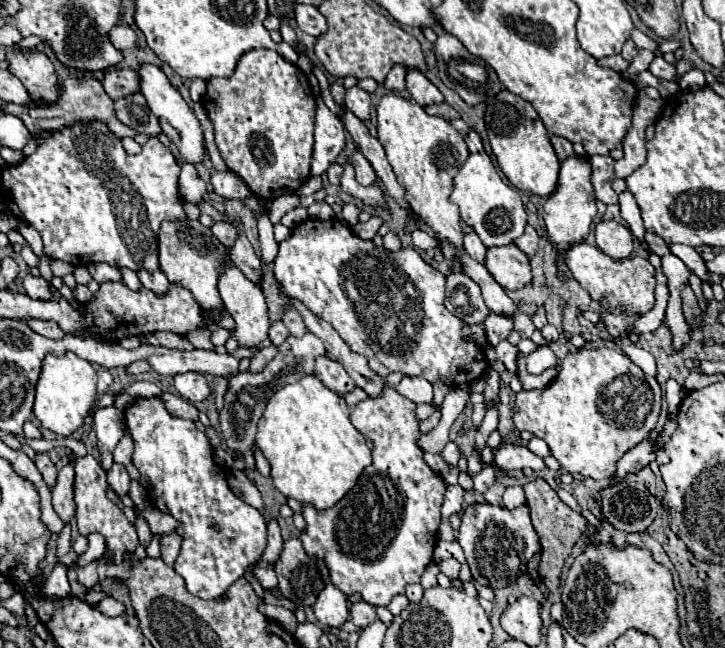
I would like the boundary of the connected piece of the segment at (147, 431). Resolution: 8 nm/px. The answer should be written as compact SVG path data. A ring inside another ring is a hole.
M138 398L130 408L126 408L126 428L134 438L132 464L140 472L140 484L148 490L150 504L178 520L176 534L182 536L182 548L174 562L174 570L184 578L186 590L192 596L222 596L250 566L260 560L260 554L266 548L266 518L230 490L226 470L214 462L214 448L206 434L200 432L192 420L172 416L160 398Z

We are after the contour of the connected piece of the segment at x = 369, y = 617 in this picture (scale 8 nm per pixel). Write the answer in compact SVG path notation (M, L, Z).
M356 602L350 606L350 620L358 626L358 628L366 628L370 626L372 622L378 620L376 612L374 612L374 606L366 604L366 602Z

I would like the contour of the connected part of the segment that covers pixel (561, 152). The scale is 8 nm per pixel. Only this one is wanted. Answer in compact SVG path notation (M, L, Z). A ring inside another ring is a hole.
M552 136L550 140L552 140L552 146L554 146L554 150L556 150L556 154L558 154L560 160L566 160L566 158L570 158L574 154L572 144L568 140L564 140L560 136Z

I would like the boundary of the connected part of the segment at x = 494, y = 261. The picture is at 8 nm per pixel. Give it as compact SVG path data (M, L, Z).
M516 244L488 248L486 268L494 276L494 280L506 290L518 290L530 284L532 270L528 256L516 248Z

